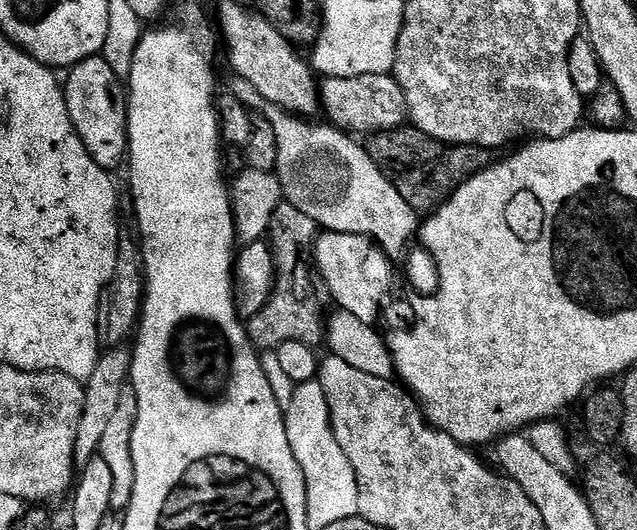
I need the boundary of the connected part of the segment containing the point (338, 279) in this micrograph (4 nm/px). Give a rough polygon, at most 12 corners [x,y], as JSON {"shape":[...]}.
{"shape":[[324,231],[316,268],[331,302],[379,324],[382,304],[363,275],[366,235]]}

